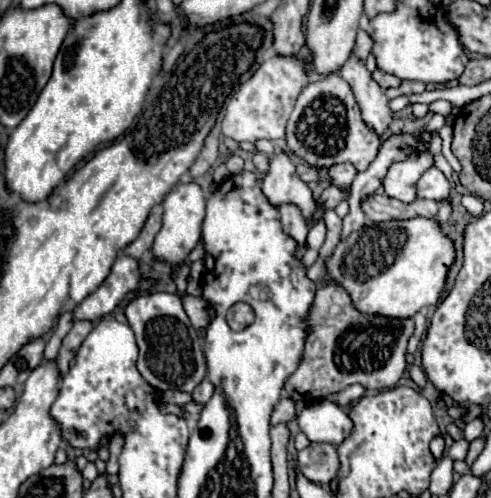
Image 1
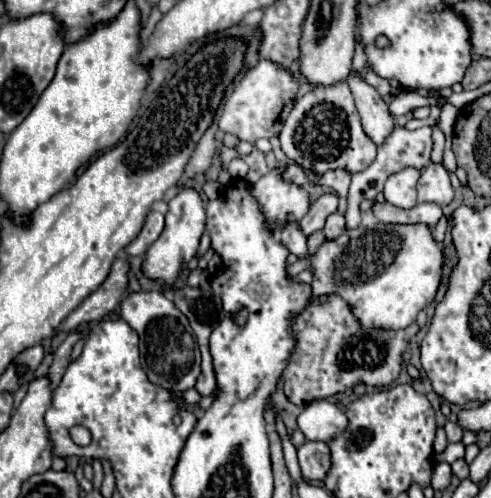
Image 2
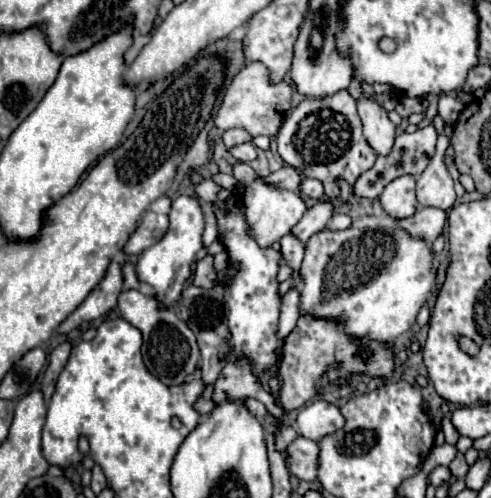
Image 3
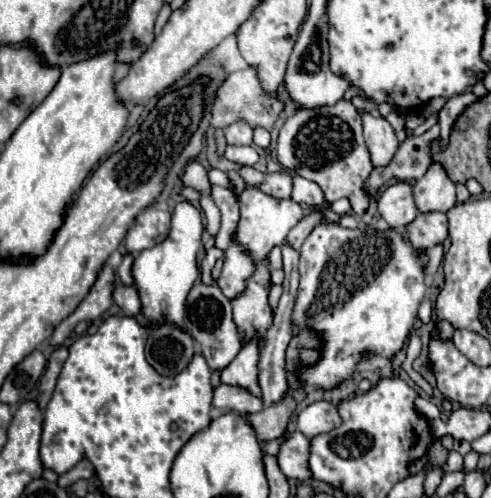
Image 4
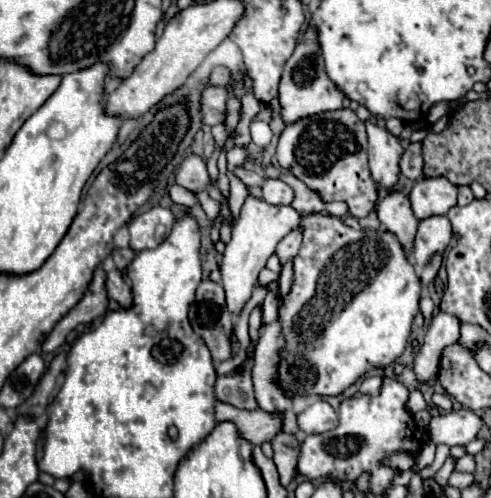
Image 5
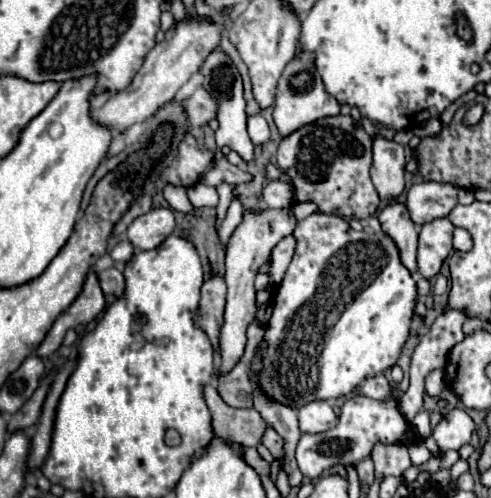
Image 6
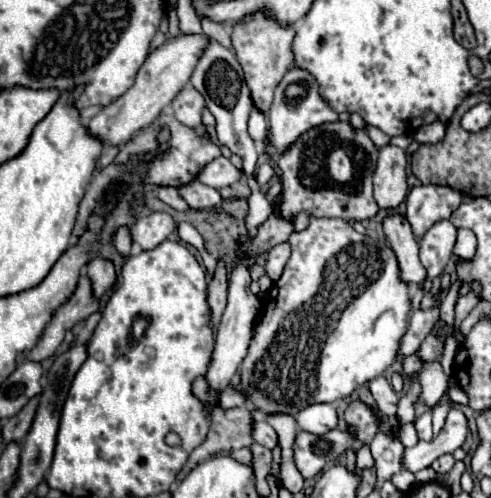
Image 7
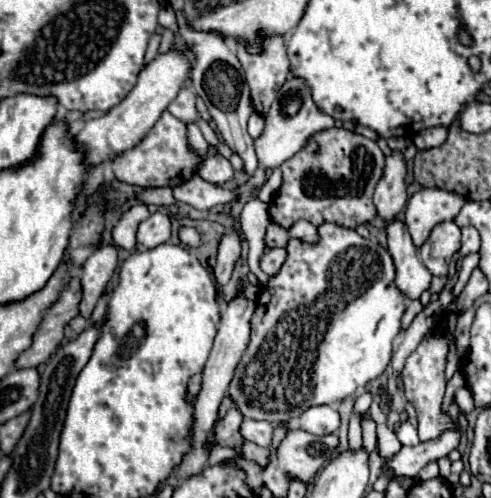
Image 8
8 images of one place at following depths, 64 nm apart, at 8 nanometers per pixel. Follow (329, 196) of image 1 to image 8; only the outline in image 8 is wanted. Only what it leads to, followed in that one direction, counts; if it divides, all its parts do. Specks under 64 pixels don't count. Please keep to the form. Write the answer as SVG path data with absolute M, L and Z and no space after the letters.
M272 248L272 250L266 250L260 258L260 270L268 276L274 276L280 266L284 264L286 260L286 250L284 248Z

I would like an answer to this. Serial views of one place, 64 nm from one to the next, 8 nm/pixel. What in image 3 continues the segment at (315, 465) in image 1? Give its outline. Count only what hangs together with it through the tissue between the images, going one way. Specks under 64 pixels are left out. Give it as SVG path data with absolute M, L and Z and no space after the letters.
M298 436L286 448L284 462L292 476L310 482L316 478L316 456L318 456L318 444L314 440Z

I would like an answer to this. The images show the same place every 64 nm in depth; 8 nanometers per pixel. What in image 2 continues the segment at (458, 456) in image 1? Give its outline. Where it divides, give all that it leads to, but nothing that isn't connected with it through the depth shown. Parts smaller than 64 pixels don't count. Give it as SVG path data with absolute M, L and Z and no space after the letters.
M456 442L456 444L448 444L444 452L434 454L434 462L448 462L448 464L452 464L454 460L458 460L462 456L464 456L464 446L462 446L462 442Z

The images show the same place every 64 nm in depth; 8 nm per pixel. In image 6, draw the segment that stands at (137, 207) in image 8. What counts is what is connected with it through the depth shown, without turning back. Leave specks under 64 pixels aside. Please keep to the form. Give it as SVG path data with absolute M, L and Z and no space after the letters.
M122 240L114 246L114 250L110 252L114 262L128 262L132 258L132 244L128 240Z

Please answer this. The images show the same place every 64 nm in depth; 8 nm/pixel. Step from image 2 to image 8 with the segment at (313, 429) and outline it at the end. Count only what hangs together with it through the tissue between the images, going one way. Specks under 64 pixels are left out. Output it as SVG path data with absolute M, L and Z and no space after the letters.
M312 406L300 416L300 426L316 436L334 434L340 426L340 416L332 406Z

